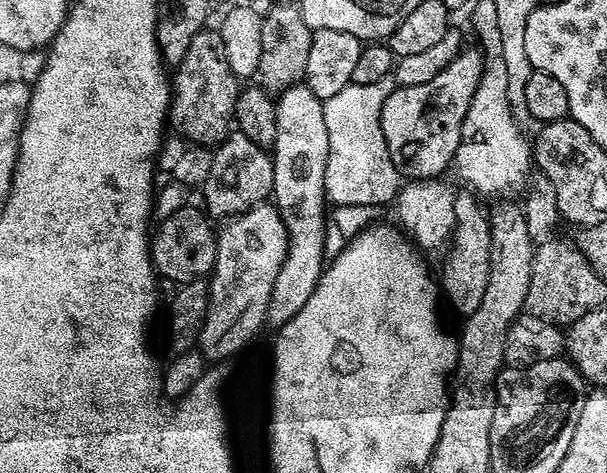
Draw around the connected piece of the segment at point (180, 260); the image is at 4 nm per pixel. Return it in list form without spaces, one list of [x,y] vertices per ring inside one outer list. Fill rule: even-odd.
[[[195,204],[182,206],[180,210],[175,211],[174,215],[170,215],[164,221],[159,222],[158,228],[155,230],[154,236],[150,241],[152,250],[153,266],[163,280],[172,280],[177,283],[190,282],[200,278],[207,278],[212,271],[212,264],[216,262],[216,234],[213,222],[210,220],[207,212],[203,208],[195,209]]]

